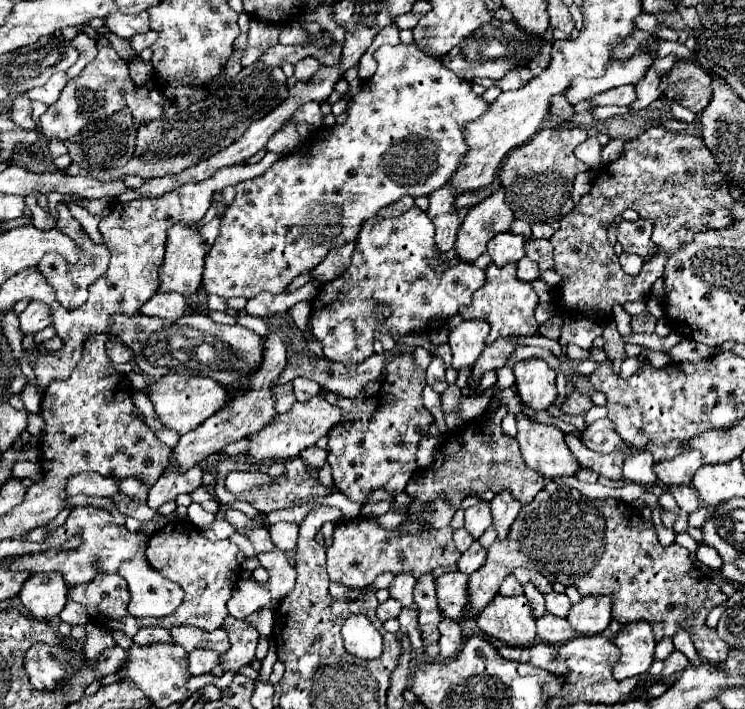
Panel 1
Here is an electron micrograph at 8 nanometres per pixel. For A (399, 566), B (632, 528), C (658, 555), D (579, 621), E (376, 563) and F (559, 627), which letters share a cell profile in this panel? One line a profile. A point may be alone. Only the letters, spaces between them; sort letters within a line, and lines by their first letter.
A E
B C
D
F

